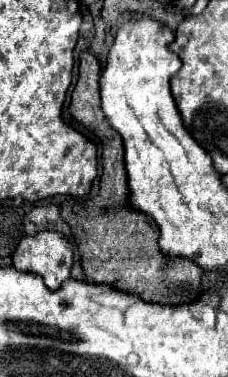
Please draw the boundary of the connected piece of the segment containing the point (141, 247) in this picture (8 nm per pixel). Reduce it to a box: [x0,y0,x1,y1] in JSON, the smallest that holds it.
[63,52,203,304]

